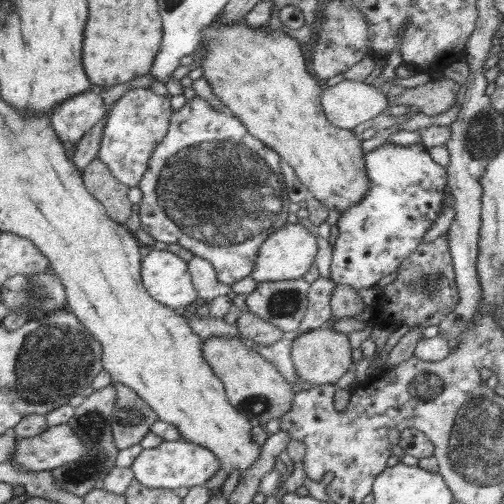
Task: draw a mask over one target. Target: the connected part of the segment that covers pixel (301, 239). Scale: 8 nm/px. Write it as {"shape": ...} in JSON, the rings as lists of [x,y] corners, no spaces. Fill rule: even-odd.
{"shape":[[[285,222],[278,231],[272,231],[262,244],[251,278],[257,283],[303,279],[316,260],[318,249],[318,240],[308,228],[304,228],[300,223]]]}

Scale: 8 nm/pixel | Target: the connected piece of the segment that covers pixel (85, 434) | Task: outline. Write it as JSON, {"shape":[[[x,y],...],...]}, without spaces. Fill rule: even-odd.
{"shape":[[[114,382],[95,390],[85,398],[82,404],[75,408],[74,416],[67,423],[76,431],[78,437],[88,445],[88,454],[80,461],[68,462],[68,464],[51,470],[54,485],[57,488],[83,497],[94,489],[97,480],[102,479],[102,472],[108,472],[114,467],[119,450],[114,445],[111,429],[117,423],[117,411]]]}

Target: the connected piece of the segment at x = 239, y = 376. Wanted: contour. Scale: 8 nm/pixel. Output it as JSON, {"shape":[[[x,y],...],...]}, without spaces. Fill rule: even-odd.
{"shape":[[[215,337],[204,339],[203,356],[212,367],[216,376],[225,386],[229,403],[243,414],[250,422],[256,420],[265,426],[270,420],[276,420],[290,412],[294,390],[292,383],[286,381],[276,367],[254,350],[243,346],[238,339],[231,337]]]}

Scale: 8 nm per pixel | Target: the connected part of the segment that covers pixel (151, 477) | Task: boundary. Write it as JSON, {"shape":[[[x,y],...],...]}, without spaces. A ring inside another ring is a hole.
{"shape":[[[182,440],[163,441],[156,448],[143,449],[130,467],[134,480],[144,486],[169,490],[205,486],[219,468],[220,459],[210,449]]]}

